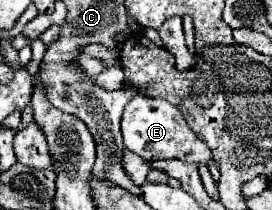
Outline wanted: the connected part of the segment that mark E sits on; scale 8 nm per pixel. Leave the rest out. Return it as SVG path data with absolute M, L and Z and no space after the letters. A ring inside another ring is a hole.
M137 93L123 111L121 117L121 133L123 133L123 145L143 157L145 161L159 161L159 159L181 159L187 163L197 165L209 165L213 163L211 149L191 131L187 121L183 119L181 111L161 97L145 97Z

